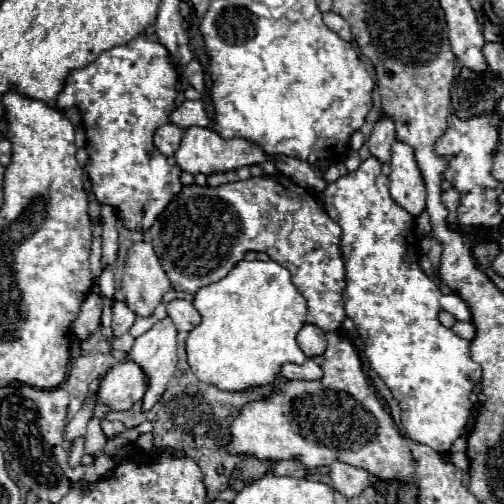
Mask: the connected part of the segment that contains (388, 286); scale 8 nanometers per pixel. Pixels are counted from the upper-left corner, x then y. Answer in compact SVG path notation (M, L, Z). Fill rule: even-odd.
M368 158L360 164L360 168L356 172L350 172L346 174L344 178L328 184L328 188L324 190L324 206L326 206L326 212L328 216L342 228L342 238L340 238L340 254L342 254L342 260L344 260L344 268L346 268L346 288L344 288L344 310L346 310L346 316L354 320L356 324L356 332L360 334L362 342L364 342L364 354L372 366L372 370L384 380L384 384L390 388L392 396L398 400L400 408L402 408L402 428L404 428L404 434L410 436L414 442L418 444L426 444L430 448L434 448L436 452L440 454L446 454L452 446L452 442L464 434L466 426L468 426L468 420L472 416L472 402L470 402L470 392L474 390L476 382L480 380L482 376L482 368L480 364L476 364L472 358L470 358L470 342L456 336L452 330L444 328L440 322L438 322L438 312L440 310L448 310L456 320L470 320L472 314L468 310L468 306L464 304L464 300L460 300L460 296L456 294L442 294L440 288L420 270L418 266L418 238L416 234L412 232L414 230L414 216L410 216L408 212L404 212L404 208L400 208L390 192L388 192L388 176L382 174L380 170L380 162L376 158Z

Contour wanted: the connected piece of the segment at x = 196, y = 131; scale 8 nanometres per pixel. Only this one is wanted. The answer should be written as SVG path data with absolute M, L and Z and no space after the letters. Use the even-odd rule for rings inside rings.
M192 126L192 128L186 130L174 158L176 158L176 164L180 166L180 170L190 172L194 176L196 174L206 174L206 176L222 174L222 172L232 172L232 170L238 170L238 168L244 168L244 166L254 166L254 164L264 162L264 154L258 146L254 146L254 144L242 140L242 138L224 140L214 130L198 128L198 126Z

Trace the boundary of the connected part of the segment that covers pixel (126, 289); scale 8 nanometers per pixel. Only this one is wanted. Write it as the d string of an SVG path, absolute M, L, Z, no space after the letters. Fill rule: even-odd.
M148 238L136 242L128 250L122 278L122 292L130 310L136 316L150 316L170 290L170 280L154 254L152 242Z

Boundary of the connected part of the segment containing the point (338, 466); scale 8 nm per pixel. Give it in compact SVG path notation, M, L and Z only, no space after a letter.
M338 460L330 466L330 478L332 478L334 490L338 490L346 498L360 496L370 484L370 474L366 470L354 468Z

